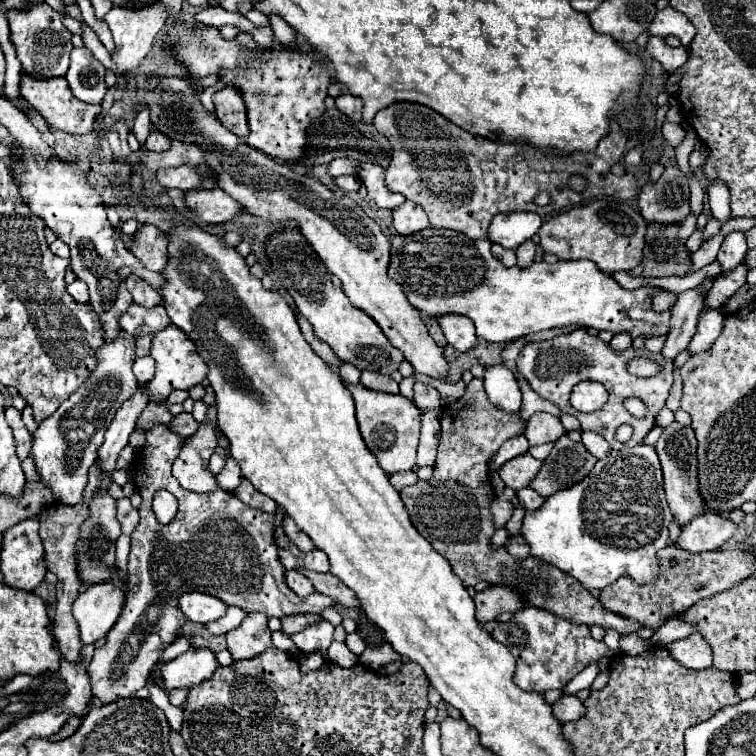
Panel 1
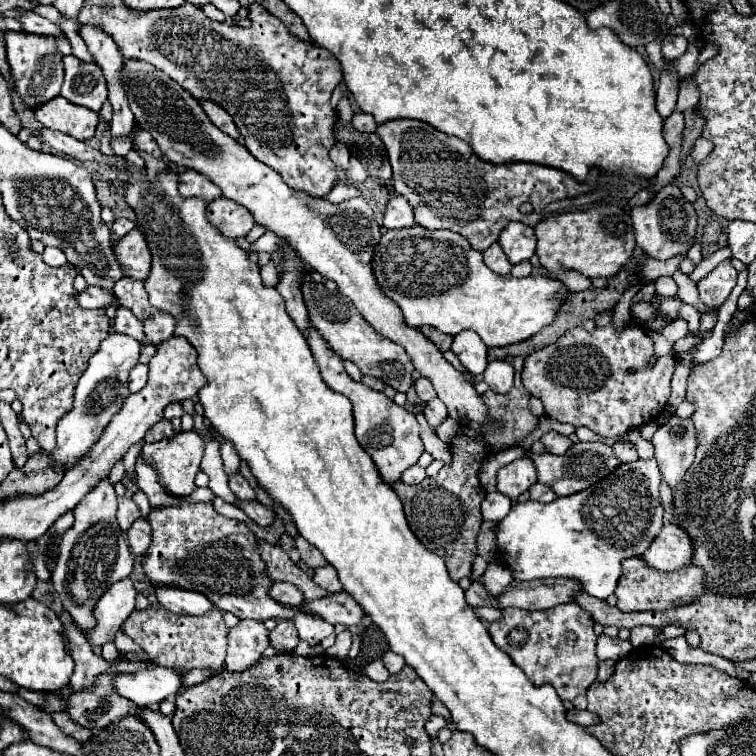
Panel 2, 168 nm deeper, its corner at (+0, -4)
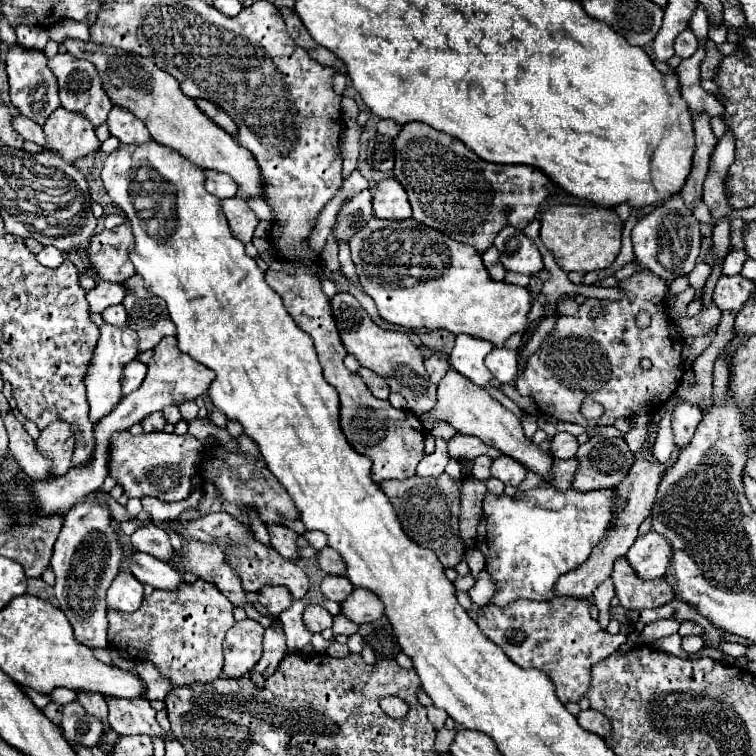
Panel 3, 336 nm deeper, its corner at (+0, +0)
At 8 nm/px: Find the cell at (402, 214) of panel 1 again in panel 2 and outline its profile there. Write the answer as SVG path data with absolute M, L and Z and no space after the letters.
M398 194L390 196L390 200L386 202L382 226L384 228L406 228L406 226L414 226L414 224L416 222L412 218L412 208L408 206L408 202Z

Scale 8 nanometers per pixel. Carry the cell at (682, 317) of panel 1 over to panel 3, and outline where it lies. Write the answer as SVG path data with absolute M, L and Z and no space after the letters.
M720 276L718 278L714 292L713 300L720 310L740 310L746 298L754 292L754 282L746 280L744 276Z

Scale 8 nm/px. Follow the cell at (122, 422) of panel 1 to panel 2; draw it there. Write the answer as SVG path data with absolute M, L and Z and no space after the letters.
M106 478L96 486L96 490L88 492L80 500L80 506L76 506L74 524L60 538L58 558L52 570L52 586L58 592L64 610L84 634L96 626L96 618L92 614L96 602L114 582L130 576L132 566L134 556L116 522L116 492Z

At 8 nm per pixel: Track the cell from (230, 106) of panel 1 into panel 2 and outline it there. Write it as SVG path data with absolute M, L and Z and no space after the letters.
M202 100L200 106L206 112L206 116L212 120L214 126L218 126L222 132L226 132L232 138L240 136L238 130L236 130L236 126L234 126L234 122L232 122L232 116L224 108L220 108L220 106L216 106L214 102L208 102L208 100Z

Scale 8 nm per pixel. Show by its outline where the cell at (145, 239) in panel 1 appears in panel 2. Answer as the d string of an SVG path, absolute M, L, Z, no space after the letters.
M140 230L128 232L124 238L112 244L112 250L118 256L118 264L124 276L134 280L144 280L148 276L150 254L148 254L148 244L144 242Z

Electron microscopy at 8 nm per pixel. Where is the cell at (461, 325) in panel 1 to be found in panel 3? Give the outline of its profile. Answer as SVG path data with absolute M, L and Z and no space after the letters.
M460 334L456 336L456 344L450 352L450 364L462 376L470 378L474 384L486 388L492 380L490 370L484 366L484 358L490 350L492 350L490 342L468 338L466 334Z

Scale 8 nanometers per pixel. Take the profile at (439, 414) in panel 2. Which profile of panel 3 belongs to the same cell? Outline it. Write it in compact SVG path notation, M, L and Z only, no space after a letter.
M344 292L334 294L330 300L330 306L332 306L332 316L336 320L336 328L340 332L342 344L348 350L348 354L356 356L360 366L370 368L376 374L384 376L390 390L400 392L406 398L408 408L430 410L436 406L436 386L428 382L426 370L424 370L424 358L406 334L376 326L352 294L344 294Z

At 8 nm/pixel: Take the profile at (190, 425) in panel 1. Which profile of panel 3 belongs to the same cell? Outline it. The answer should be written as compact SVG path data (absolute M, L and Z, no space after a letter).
M162 412L150 414L150 416L148 416L148 418L144 418L144 422L142 422L144 432L160 432L160 430L164 430L164 426L166 426L166 422L164 422Z

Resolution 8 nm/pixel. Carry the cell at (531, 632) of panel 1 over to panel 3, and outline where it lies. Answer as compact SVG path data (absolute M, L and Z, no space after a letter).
M520 598L512 606L480 608L476 624L480 630L498 644L504 654L522 668L542 670L556 686L560 702L578 702L590 686L590 668L594 662L608 658L620 644L628 640L624 634L608 634L590 616L592 602L576 598L554 598L548 602L536 602Z

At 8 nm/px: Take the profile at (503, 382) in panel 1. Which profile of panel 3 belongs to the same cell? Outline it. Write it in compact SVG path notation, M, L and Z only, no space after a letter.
M494 348L486 356L486 368L498 382L512 382L518 372L518 352L508 348Z

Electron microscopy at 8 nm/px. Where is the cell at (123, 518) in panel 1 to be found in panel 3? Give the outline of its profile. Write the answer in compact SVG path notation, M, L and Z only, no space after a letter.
M146 524L146 526L140 526L132 536L132 546L140 552L146 552L146 554L152 554L154 558L158 560L168 560L172 556L172 544L168 540L168 534L154 526L154 524Z

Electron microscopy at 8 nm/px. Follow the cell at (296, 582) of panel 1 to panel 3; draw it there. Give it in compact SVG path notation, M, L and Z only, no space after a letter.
M264 586L264 590L258 592L258 600L264 608L268 608L268 612L276 618L280 612L288 610L294 602L292 594L288 594L288 590L284 590L284 586Z

